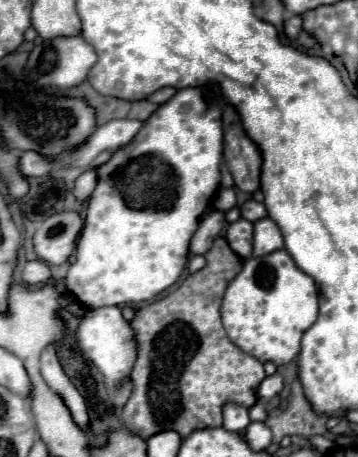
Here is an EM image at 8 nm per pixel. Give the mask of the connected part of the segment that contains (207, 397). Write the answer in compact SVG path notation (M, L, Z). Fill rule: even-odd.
M218 238L206 254L206 262L208 264L200 272L186 278L174 292L160 298L158 302L148 304L146 308L140 308L138 316L132 320L132 328L136 328L136 338L140 344L140 354L132 372L134 388L124 406L122 422L130 434L136 434L144 440L164 430L174 430L184 440L194 430L220 428L222 406L228 402L240 404L244 408L254 406L256 388L266 378L262 362L244 354L236 344L232 344L220 320L220 302L228 280L232 280L242 270L240 256L232 252L226 238Z

